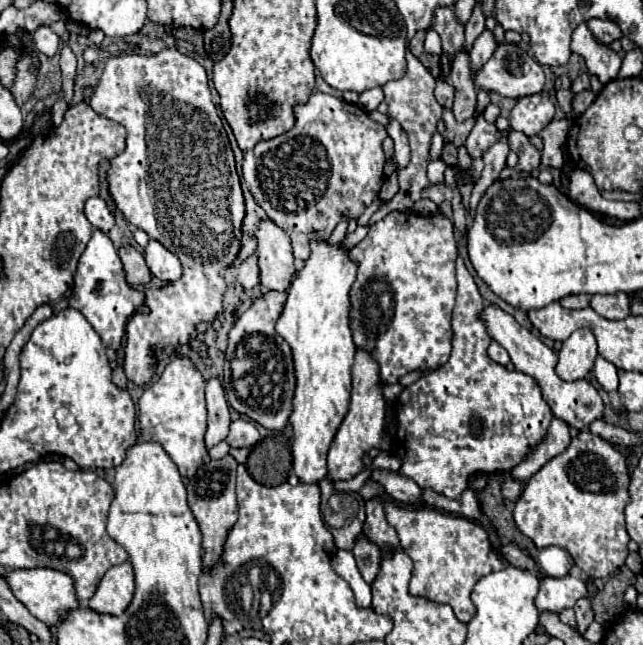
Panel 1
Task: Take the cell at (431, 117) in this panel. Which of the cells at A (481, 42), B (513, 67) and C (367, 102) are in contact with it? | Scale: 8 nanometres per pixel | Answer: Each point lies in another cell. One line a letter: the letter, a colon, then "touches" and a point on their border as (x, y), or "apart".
A: apart
B: apart
C: touches (383, 93)

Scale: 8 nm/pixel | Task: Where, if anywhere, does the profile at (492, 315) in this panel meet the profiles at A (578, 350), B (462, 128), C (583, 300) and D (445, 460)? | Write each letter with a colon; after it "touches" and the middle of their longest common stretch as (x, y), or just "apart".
A: touches (561, 377)
B: apart
C: apart
D: touches (540, 389)

